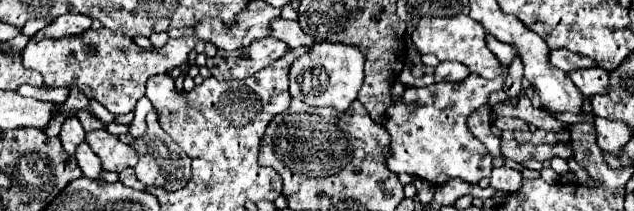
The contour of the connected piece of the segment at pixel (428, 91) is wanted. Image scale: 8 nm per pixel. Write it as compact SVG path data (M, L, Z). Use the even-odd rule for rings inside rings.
M471 73L461 83L433 83L429 87L407 87L403 103L389 107L389 119L385 123L391 135L391 155L387 167L393 173L409 173L425 179L433 185L441 185L447 179L459 177L467 183L479 183L479 179L491 175L491 161L485 145L469 133L465 125L473 109L485 105L493 91L503 89L505 77L483 79Z

